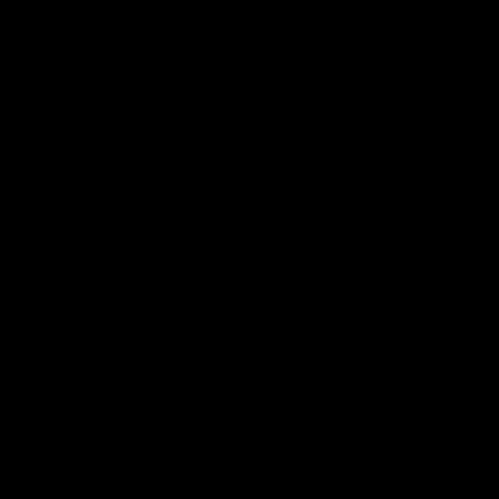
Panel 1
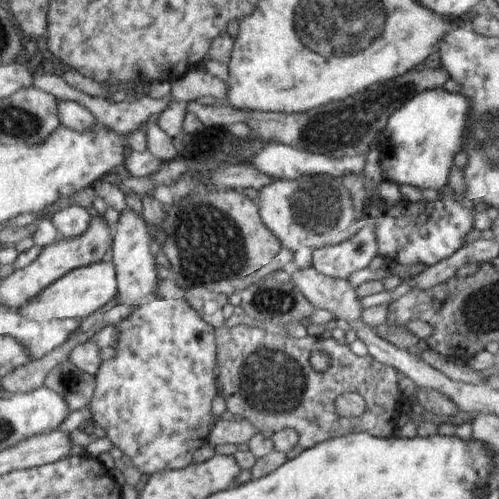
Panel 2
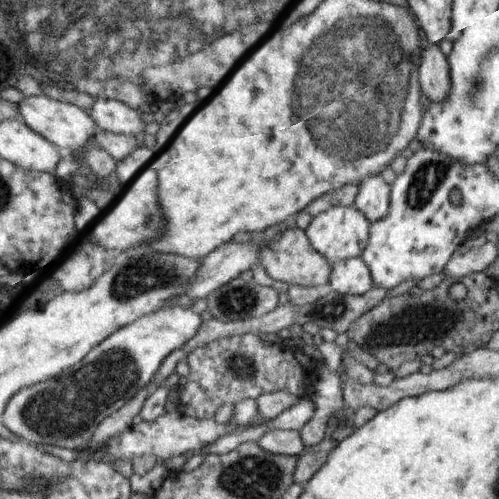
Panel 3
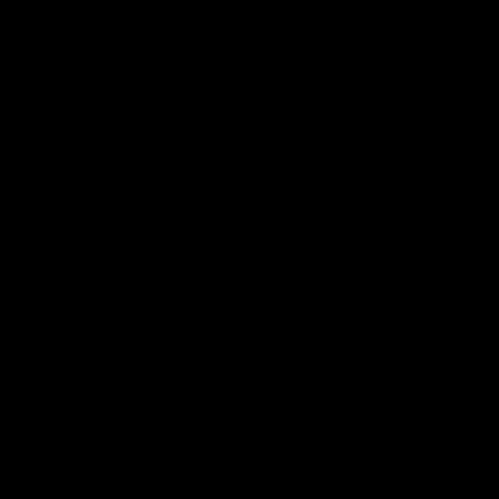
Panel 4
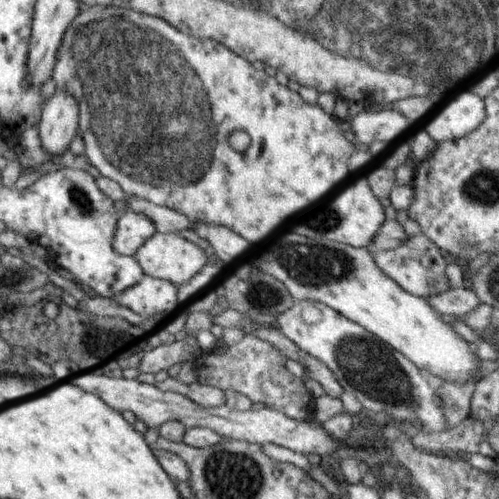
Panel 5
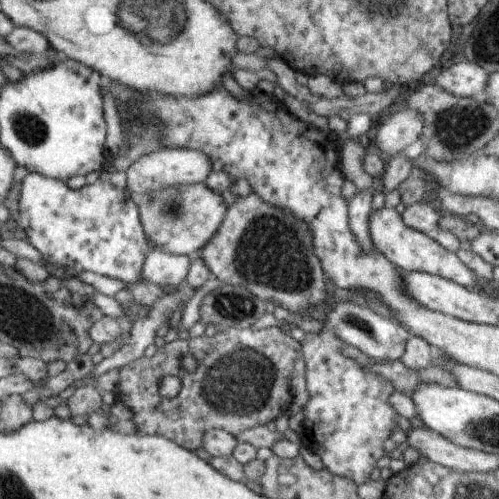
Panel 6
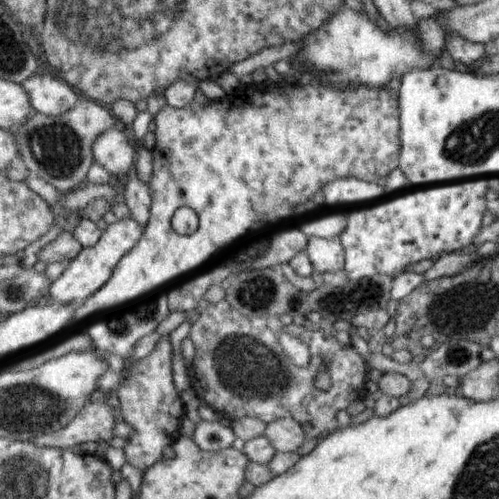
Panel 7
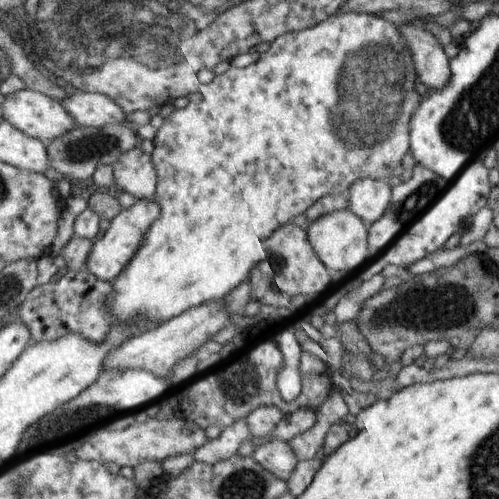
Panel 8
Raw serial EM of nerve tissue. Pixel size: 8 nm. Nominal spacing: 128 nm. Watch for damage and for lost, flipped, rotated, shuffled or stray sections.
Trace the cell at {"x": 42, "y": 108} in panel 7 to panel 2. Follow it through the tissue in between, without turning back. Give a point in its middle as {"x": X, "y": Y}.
{"x": 7, "y": 80}

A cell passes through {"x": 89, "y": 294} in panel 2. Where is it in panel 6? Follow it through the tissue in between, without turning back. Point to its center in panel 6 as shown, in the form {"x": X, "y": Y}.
{"x": 437, "y": 295}

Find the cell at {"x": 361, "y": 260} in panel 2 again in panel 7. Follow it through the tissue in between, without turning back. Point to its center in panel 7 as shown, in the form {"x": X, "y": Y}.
{"x": 323, "y": 256}

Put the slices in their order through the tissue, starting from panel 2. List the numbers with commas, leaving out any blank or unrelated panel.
2, 6, 7, 8, 3, 5

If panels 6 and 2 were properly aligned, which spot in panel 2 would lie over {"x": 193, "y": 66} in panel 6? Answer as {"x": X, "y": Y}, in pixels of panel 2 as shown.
{"x": 296, "y": 69}

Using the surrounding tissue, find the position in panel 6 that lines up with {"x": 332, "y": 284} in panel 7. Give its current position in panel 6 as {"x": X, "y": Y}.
{"x": 161, "y": 300}

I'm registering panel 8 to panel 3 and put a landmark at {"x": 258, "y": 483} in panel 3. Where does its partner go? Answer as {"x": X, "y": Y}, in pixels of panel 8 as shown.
{"x": 258, "y": 496}

